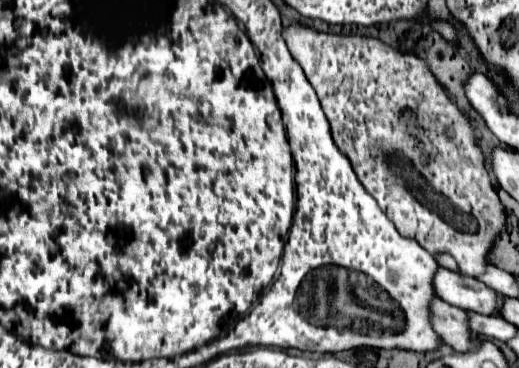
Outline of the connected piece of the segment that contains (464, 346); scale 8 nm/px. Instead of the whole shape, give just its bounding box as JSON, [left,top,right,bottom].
[432,298,472,352]

